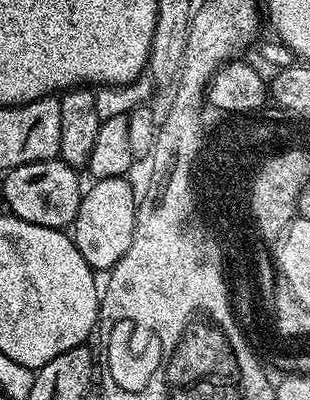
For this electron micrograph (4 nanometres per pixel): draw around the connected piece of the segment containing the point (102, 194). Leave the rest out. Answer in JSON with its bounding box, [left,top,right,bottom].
[71,177,139,272]

